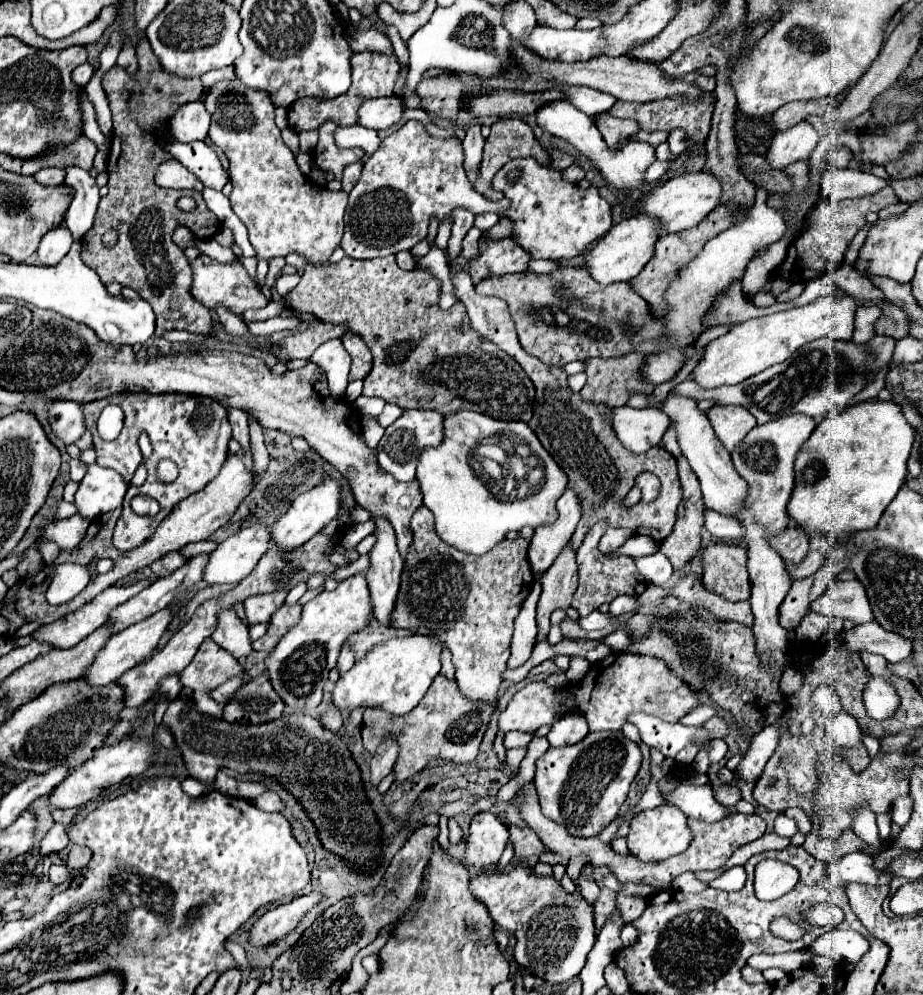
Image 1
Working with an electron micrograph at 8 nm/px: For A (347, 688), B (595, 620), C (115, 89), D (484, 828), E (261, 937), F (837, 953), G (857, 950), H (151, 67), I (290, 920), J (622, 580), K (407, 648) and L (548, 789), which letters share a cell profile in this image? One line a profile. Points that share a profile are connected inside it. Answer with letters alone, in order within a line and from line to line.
A K
B
C H
D
E I
F G
J
L

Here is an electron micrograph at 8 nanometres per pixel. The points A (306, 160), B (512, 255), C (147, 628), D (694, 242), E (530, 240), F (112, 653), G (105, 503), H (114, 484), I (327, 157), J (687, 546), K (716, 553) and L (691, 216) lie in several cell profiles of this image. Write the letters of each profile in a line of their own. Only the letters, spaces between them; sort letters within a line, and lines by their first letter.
A
B
C F
D
E
G H
I
J
K
L

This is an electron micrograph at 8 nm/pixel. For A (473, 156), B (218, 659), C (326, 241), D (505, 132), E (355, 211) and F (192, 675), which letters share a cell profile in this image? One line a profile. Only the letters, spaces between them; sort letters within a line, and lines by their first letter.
A
B F
C
D
E

